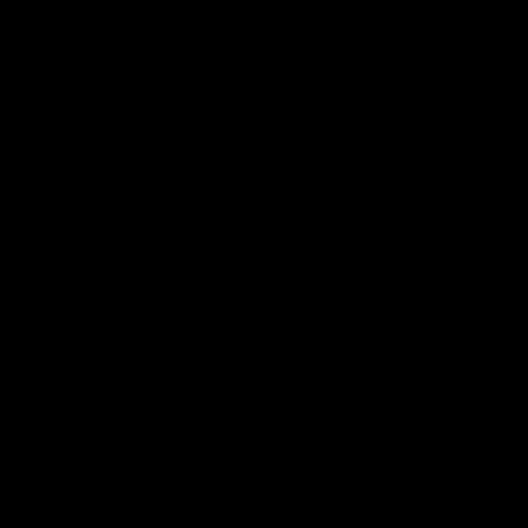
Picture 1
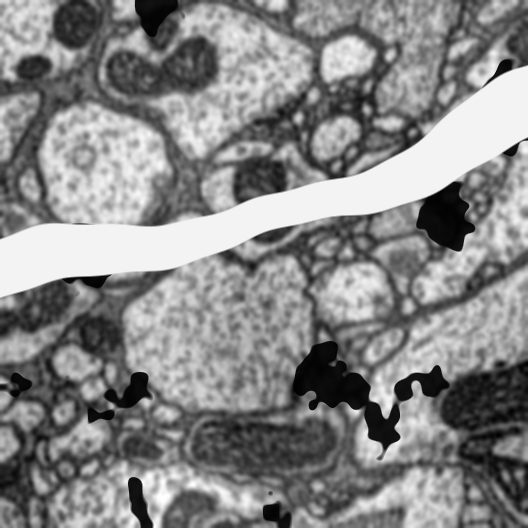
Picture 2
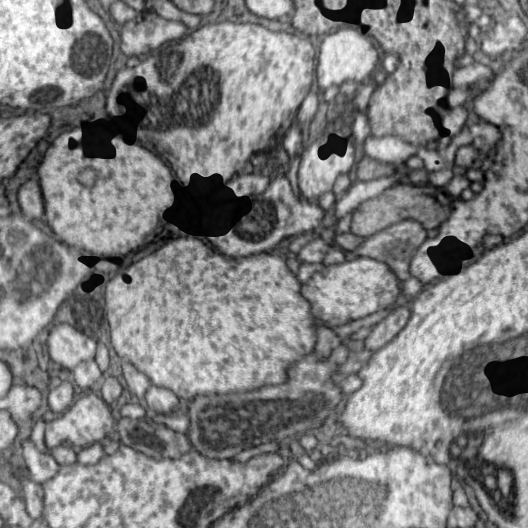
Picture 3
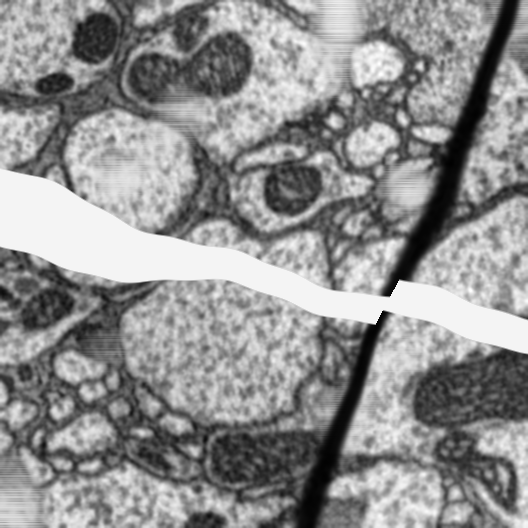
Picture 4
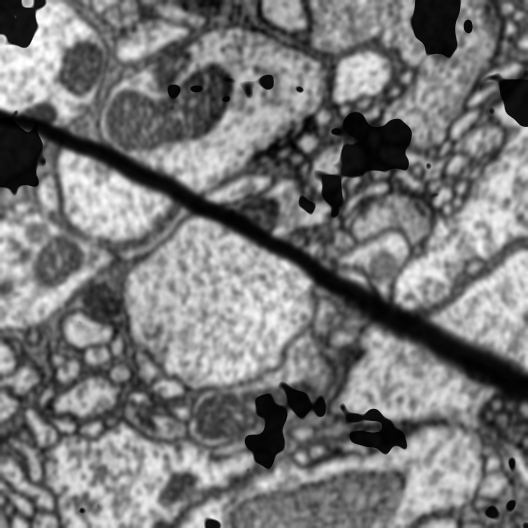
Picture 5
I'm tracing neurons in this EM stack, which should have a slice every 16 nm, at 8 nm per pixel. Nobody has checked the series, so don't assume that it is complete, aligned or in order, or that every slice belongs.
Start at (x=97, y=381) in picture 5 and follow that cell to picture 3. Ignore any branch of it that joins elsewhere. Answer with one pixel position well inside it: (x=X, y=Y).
(x=89, y=420)

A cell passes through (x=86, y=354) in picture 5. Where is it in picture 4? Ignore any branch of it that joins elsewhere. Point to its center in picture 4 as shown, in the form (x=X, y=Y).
(x=89, y=392)

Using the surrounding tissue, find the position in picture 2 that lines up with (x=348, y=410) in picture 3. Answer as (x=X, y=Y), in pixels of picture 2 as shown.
(x=354, y=444)

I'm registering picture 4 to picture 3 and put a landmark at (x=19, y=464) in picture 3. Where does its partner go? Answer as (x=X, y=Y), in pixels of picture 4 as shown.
(x=17, y=470)

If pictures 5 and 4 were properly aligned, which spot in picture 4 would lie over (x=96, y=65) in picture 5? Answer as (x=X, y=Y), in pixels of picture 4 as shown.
(x=110, y=34)

